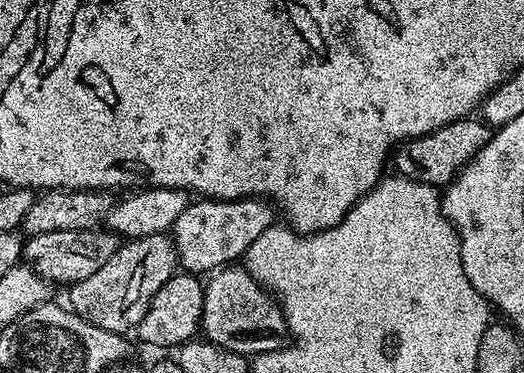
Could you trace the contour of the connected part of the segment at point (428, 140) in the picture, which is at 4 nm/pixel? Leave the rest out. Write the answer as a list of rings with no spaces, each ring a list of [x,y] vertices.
[[[468,117],[447,123],[433,133],[425,133],[416,139],[405,139],[393,152],[393,167],[406,179],[421,181],[436,189],[446,188],[447,184],[463,170],[463,166],[486,145],[493,131],[479,117]]]

